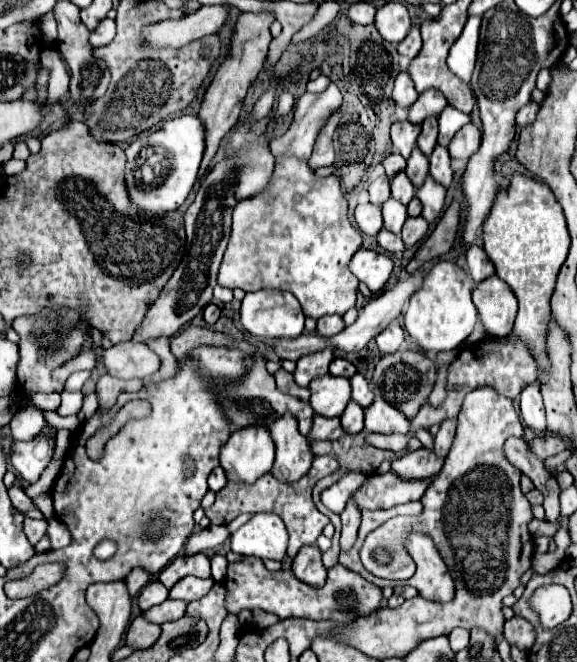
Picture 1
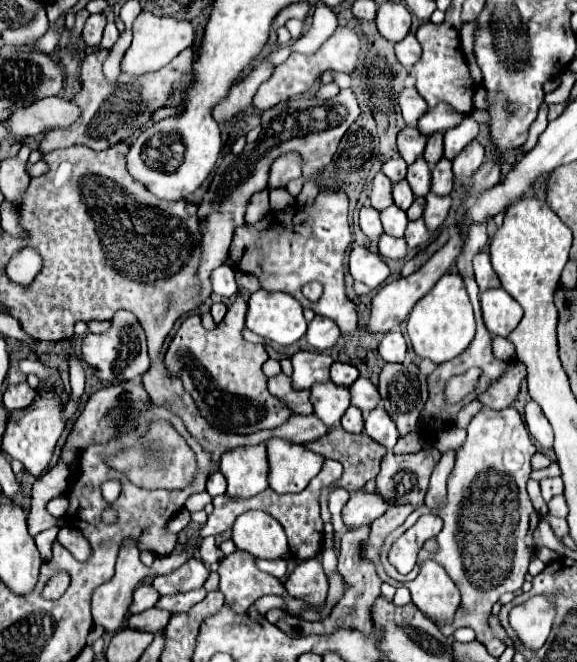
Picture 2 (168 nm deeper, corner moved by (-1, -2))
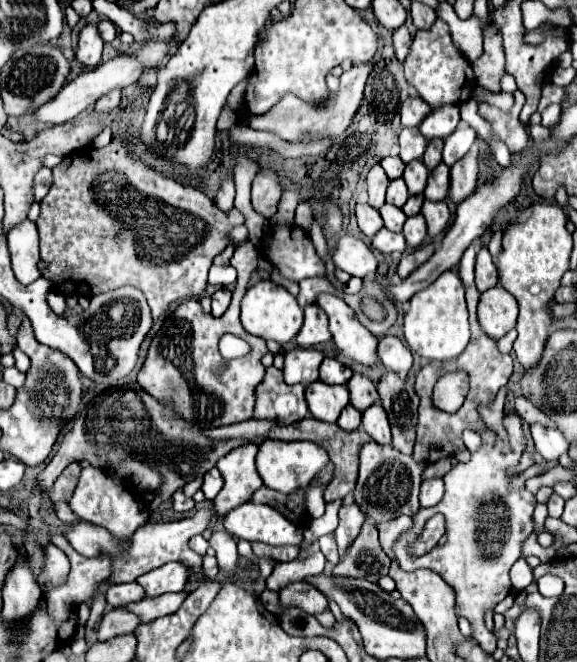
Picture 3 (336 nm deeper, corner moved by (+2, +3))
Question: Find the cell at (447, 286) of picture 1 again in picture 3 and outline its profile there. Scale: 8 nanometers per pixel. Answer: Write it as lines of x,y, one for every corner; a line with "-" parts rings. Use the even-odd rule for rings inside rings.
443,272
431,286
419,290
409,300
409,310
403,322
403,336
409,344
409,350
437,362
447,362
457,358
469,344
469,320
465,306
465,290
457,272

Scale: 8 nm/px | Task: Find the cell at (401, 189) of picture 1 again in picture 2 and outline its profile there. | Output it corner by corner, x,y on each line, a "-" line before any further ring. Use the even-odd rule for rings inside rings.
402,179
400,183
394,185
394,203
396,203
402,211
406,211
406,209
412,205
412,201
414,201
414,193
412,193
408,181

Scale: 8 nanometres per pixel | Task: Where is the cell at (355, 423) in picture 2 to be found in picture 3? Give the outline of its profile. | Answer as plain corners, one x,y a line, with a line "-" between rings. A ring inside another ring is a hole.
347,404
347,406
343,408
337,424
339,424
343,430
353,432
353,430
357,430
357,428
361,426
361,412
359,412
357,408
353,408
351,404

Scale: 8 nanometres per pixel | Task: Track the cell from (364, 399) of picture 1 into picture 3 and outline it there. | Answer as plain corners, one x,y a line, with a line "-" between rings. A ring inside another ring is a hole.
353,374
353,378
347,382
347,388
349,388
349,400
359,412
363,412
369,406
373,406
375,402
379,402
377,388
367,376

